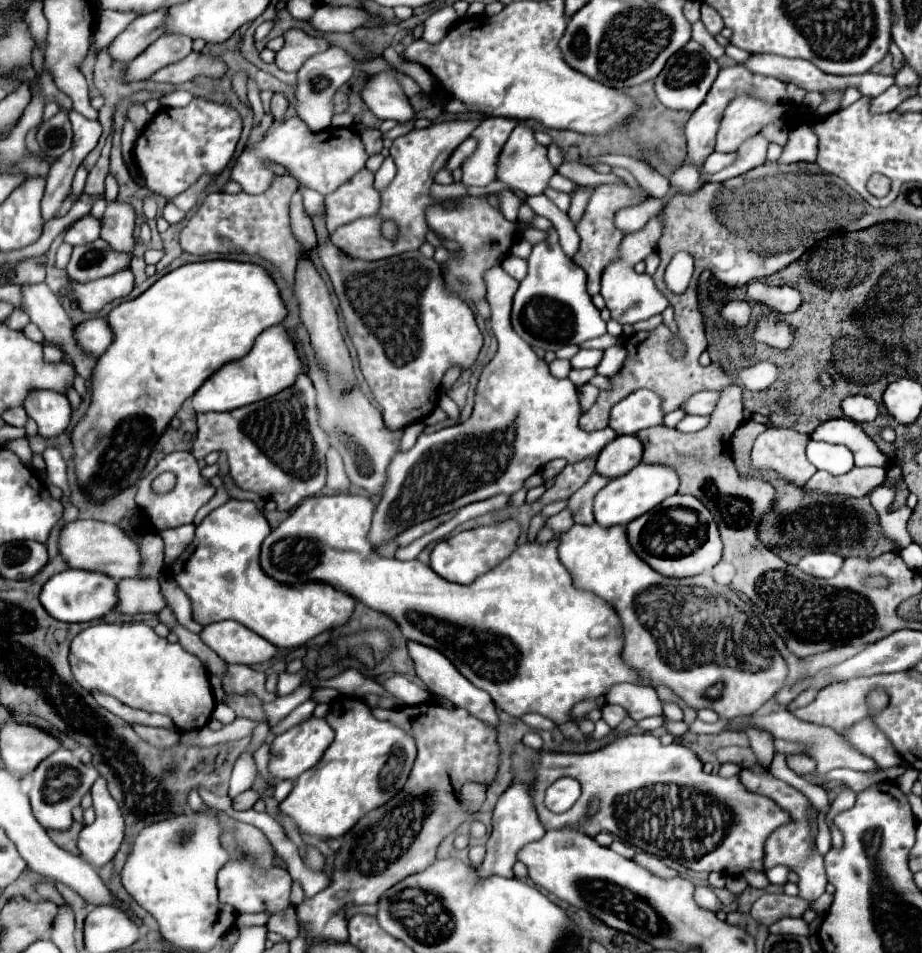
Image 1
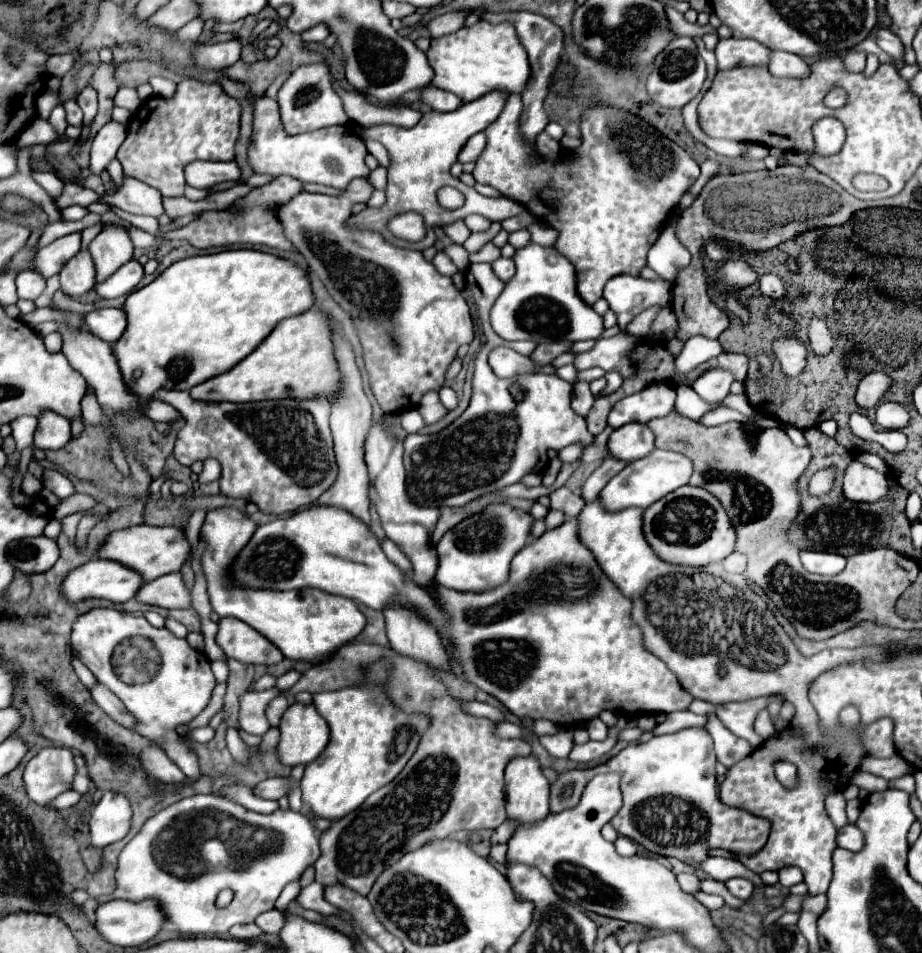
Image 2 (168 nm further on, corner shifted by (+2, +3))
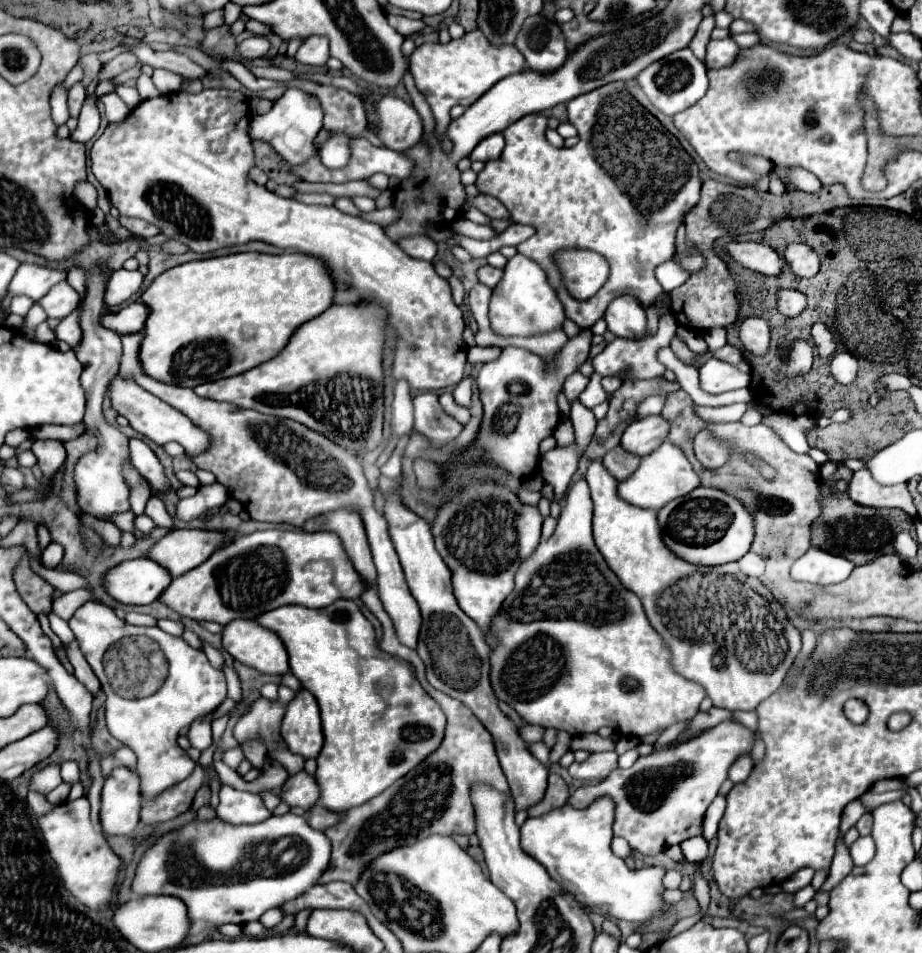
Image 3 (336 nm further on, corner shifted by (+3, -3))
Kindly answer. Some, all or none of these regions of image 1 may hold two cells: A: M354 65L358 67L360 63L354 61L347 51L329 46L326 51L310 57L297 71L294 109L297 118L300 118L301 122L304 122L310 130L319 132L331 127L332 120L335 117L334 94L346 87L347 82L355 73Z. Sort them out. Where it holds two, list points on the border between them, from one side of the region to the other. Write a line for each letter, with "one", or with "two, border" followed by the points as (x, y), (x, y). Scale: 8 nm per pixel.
A: one

